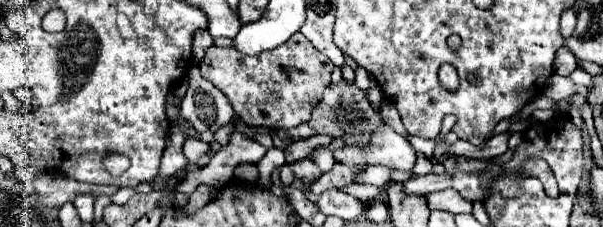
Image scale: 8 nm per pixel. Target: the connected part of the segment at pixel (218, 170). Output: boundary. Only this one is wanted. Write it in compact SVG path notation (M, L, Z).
M235 131L231 135L229 143L223 145L221 151L217 151L211 157L209 165L203 171L193 171L185 177L187 187L181 193L189 195L201 183L221 189L231 181L231 173L237 165L241 165L241 163L259 163L265 157L265 153L267 153L267 149L261 143L257 143L253 139L247 139L241 131Z

